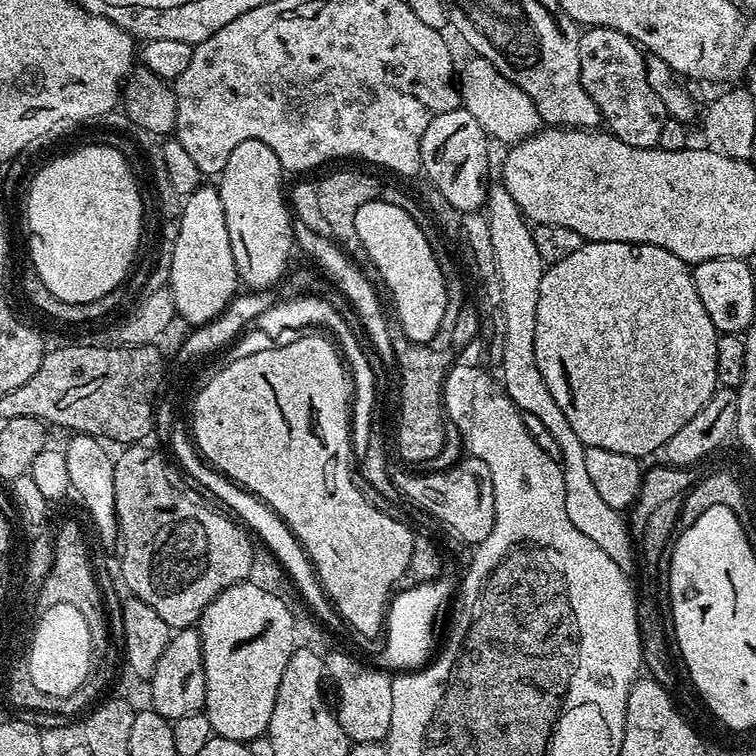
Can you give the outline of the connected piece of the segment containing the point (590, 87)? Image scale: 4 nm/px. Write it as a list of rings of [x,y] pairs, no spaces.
[[[589,27],[578,46],[580,77],[586,94],[594,98],[607,131],[635,148],[654,148],[669,114],[646,78],[645,53],[635,40],[609,28]]]

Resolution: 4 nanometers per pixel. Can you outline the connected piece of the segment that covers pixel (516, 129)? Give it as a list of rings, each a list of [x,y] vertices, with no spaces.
[[[473,55],[471,59],[465,62],[461,72],[459,69],[458,87],[462,107],[478,118],[482,130],[493,141],[501,140],[504,146],[517,144],[537,131],[542,121],[534,102],[530,102],[530,98],[526,98],[526,94],[518,90],[518,86],[514,86],[514,82],[504,77],[493,64],[486,62],[486,58]]]

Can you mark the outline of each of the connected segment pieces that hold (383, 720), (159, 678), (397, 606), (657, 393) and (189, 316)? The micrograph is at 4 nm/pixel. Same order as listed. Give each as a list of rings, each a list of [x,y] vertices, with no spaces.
[[[344,652],[327,653],[326,672],[336,683],[336,696],[340,705],[334,711],[342,730],[352,744],[378,744],[387,741],[390,730],[390,710],[394,710],[394,698],[390,695],[392,676],[387,671],[371,668]]]
[[[199,627],[177,628],[171,633],[169,644],[154,666],[151,680],[148,684],[152,704],[151,709],[166,717],[177,720],[179,717],[195,715],[201,711],[205,700],[206,674],[202,662],[202,638]]]
[[[446,574],[436,580],[416,584],[403,591],[401,589],[389,601],[385,617],[384,652],[382,660],[389,671],[415,671],[425,667],[435,653],[437,644],[434,626],[440,612],[451,605],[459,589],[459,575]]]
[[[594,240],[586,242],[581,248],[574,250],[574,254],[569,254],[558,263],[545,267],[542,286],[538,290],[534,358],[538,358],[538,370],[542,370],[542,379],[546,381],[550,394],[554,394],[554,402],[558,402],[562,414],[566,414],[574,434],[578,434],[578,438],[582,438],[582,442],[589,448],[615,450],[618,454],[630,454],[637,458],[645,458],[651,452],[659,453],[667,441],[706,406],[707,400],[718,389],[717,335],[714,322],[710,322],[710,314],[706,314],[706,306],[702,306],[702,298],[698,298],[698,290],[694,290],[692,268],[682,258],[678,258],[678,254],[662,250],[662,246]]]
[[[201,186],[183,201],[181,229],[174,245],[173,264],[170,266],[169,285],[175,315],[189,326],[209,323],[238,295],[240,275],[234,266],[234,250],[230,250],[230,230],[226,230],[226,214],[222,214],[222,198],[219,187]]]

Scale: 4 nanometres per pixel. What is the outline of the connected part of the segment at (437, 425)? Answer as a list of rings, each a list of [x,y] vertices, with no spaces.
[[[396,326],[390,331],[396,369],[400,374],[400,414],[396,430],[396,446],[402,459],[427,464],[442,450],[446,438],[446,413],[443,409],[444,380],[454,357],[449,350],[435,351],[427,345],[408,340]]]

